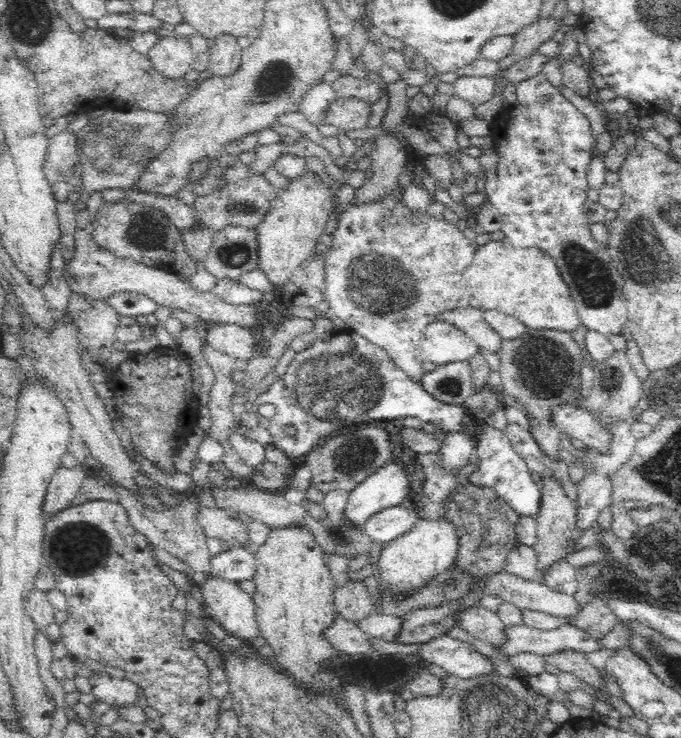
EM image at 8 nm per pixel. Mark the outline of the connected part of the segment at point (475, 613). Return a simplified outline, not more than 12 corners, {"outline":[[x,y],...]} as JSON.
{"outline":[[460,609],[456,626],[496,648],[505,641],[498,613]]}

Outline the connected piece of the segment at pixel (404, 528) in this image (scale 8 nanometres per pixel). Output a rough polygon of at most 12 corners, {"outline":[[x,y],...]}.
{"outline":[[393,506],[372,514],[364,532],[389,543],[419,519],[415,507]]}

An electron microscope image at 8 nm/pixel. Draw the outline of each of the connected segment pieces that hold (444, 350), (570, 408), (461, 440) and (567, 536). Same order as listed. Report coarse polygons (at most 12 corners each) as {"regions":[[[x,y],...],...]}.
{"regions":[[[438,320],[426,325],[422,359],[469,361],[478,349],[464,331]],[[564,402],[555,427],[599,455],[611,454],[613,435],[588,410]],[[467,432],[447,434],[441,464],[458,471],[475,453],[475,438]],[[554,475],[542,478],[537,514],[538,575],[567,557],[576,503]]]}

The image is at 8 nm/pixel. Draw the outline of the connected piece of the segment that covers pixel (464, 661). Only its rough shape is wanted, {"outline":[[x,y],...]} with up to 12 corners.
{"outline":[[448,635],[418,658],[463,679],[496,673],[488,656]]}

